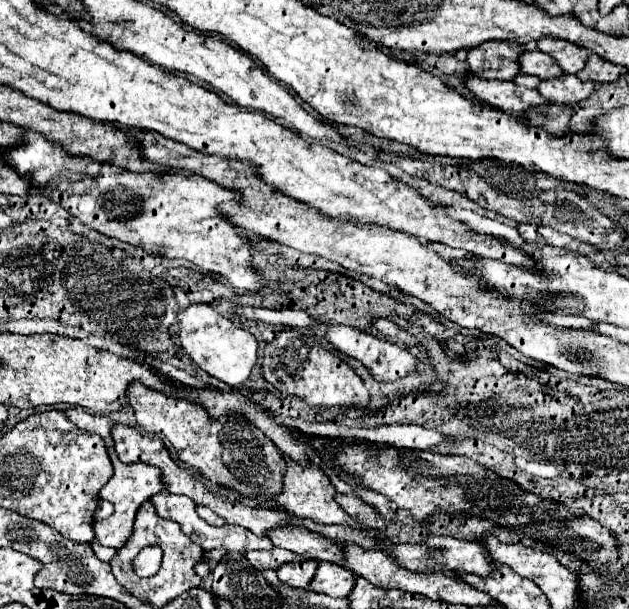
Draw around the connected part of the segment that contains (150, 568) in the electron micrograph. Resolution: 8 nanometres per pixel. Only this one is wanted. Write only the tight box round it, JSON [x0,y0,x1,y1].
[135,547,163,577]

